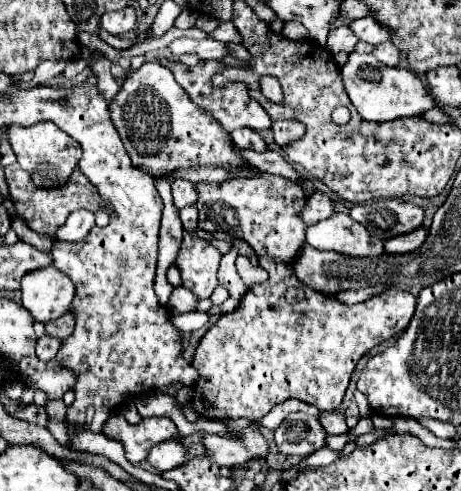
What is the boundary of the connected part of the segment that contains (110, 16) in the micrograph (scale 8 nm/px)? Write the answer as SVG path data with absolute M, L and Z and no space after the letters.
M125 6L123 10L115 10L115 12L107 12L101 18L101 28L105 28L107 32L111 32L113 36L121 36L127 34L135 28L137 22L137 12L131 6Z

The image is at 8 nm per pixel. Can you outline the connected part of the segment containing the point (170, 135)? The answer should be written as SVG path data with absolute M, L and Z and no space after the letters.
M145 62L125 80L125 90L109 106L111 120L135 166L151 176L183 166L241 166L245 160L231 150L231 136L187 96L171 70Z

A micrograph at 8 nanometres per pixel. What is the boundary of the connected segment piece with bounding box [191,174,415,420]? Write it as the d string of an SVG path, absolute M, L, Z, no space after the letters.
M261 174L249 178L249 182L199 182L195 188L199 190L199 228L209 232L221 230L249 242L259 256L259 266L269 272L269 280L249 288L237 310L221 316L221 320L203 336L193 358L193 366L199 370L199 382L193 386L191 398L193 408L197 414L211 420L257 420L263 418L275 404L281 404L289 398L303 400L325 412L337 410L359 358L373 346L405 330L405 326L411 322L415 312L415 296L391 286L385 288L383 294L377 294L363 304L345 306L335 296L301 288L289 264L305 242L307 226L301 220L301 208L307 196L289 178L279 174Z

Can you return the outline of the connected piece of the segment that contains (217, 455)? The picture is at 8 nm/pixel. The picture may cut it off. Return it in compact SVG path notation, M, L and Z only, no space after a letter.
M245 428L239 432L239 438L205 434L203 436L205 450L211 454L211 460L219 466L231 468L233 464L243 464L251 458L267 456L267 440L255 428Z

